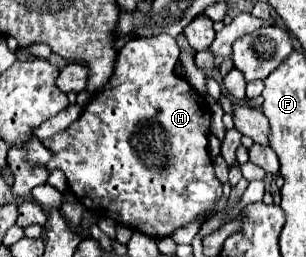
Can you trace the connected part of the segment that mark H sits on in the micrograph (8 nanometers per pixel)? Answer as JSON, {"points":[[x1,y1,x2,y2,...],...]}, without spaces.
{"points":[[168,34,128,40,118,52,110,80,90,96,80,118,72,122,68,130,42,140,52,152,46,170,62,170,70,192,90,214,110,218,156,240,194,222,200,212,210,210,222,196,222,186,208,154,212,114,206,100,176,74,174,66,178,56,180,48]]}

